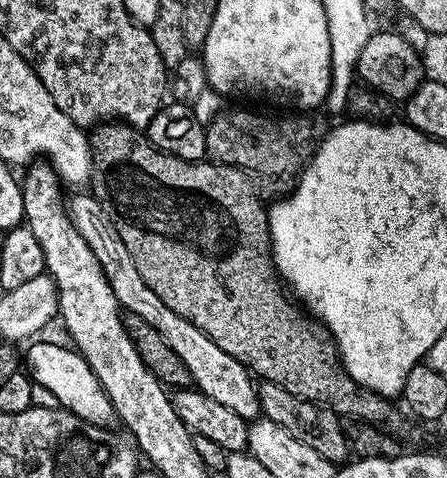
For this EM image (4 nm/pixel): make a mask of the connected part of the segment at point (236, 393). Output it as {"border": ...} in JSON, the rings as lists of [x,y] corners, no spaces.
{"border":[[[91,193],[70,194],[67,199],[67,210],[69,220],[75,225],[75,229],[79,229],[83,241],[91,245],[91,253],[95,253],[95,257],[99,259],[99,265],[115,293],[117,302],[125,311],[143,317],[147,325],[155,325],[155,329],[159,329],[163,341],[167,341],[167,345],[171,345],[171,349],[179,353],[179,361],[187,365],[196,390],[202,391],[207,397],[215,397],[219,405],[227,405],[227,409],[239,413],[239,417],[247,421],[258,418],[261,415],[261,406],[257,400],[255,379],[249,368],[235,361],[235,357],[223,353],[223,349],[219,349],[219,345],[215,345],[211,337],[195,329],[191,321],[179,317],[179,313],[167,309],[167,305],[163,305],[163,301],[159,301],[159,297],[151,293],[143,277],[139,277],[139,269],[135,269],[135,261],[131,253],[127,253],[127,245],[123,245],[115,225],[111,225],[107,213],[103,213],[103,205],[99,205],[97,198]]]}

